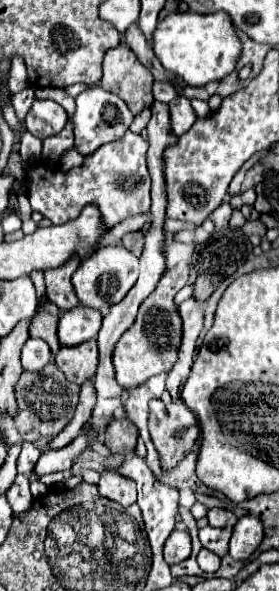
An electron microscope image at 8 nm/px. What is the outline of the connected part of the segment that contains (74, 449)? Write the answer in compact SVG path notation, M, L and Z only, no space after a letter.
M80 434L70 446L66 446L64 450L52 450L52 452L46 452L40 456L40 460L36 462L34 466L34 472L38 476L44 476L44 474L50 474L50 472L66 472L76 456L86 448L86 438Z

